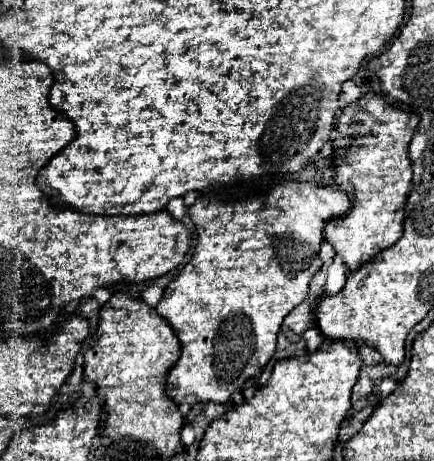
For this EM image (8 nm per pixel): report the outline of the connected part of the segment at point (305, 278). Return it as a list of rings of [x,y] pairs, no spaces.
[[[284,180],[280,184],[276,184],[266,196],[250,196],[250,198],[244,198],[244,200],[234,200],[234,202],[226,202],[226,200],[220,200],[216,194],[212,192],[206,192],[206,194],[200,194],[198,200],[190,206],[188,214],[192,218],[192,222],[196,224],[196,232],[198,232],[198,244],[194,248],[194,256],[190,258],[190,262],[182,268],[182,272],[178,274],[176,280],[172,280],[162,296],[162,300],[158,302],[156,310],[160,316],[164,316],[170,326],[174,328],[178,340],[180,340],[180,346],[182,346],[182,354],[180,354],[180,360],[176,362],[176,366],[170,370],[168,374],[168,384],[166,384],[166,394],[176,402],[176,404],[182,404],[182,402],[188,402],[188,404],[198,404],[198,402],[228,402],[228,398],[234,394],[234,392],[240,392],[240,388],[252,380],[252,378],[258,378],[262,368],[268,364],[268,360],[274,356],[276,352],[276,336],[280,332],[280,324],[282,320],[286,318],[286,314],[296,308],[306,292],[308,292],[308,284],[312,280],[312,276],[320,270],[322,266],[322,260],[320,260],[320,244],[322,244],[322,238],[324,238],[324,226],[328,220],[336,218],[336,216],[342,216],[346,214],[346,210],[350,208],[350,202],[348,202],[348,196],[340,190],[340,188],[328,188],[328,186],[322,186],[322,184],[316,184],[316,182],[296,182],[296,180]]]

